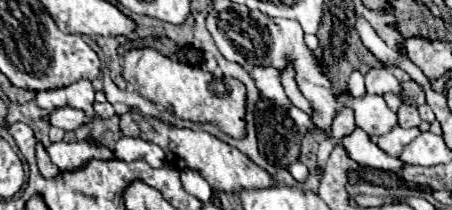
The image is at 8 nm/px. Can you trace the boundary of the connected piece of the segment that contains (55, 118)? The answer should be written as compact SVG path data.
M74 108L54 110L52 114L44 116L44 120L50 122L52 126L56 126L56 128L62 128L62 130L74 130L74 128L78 128L80 124L92 122L84 112L78 112L78 110L74 110Z

